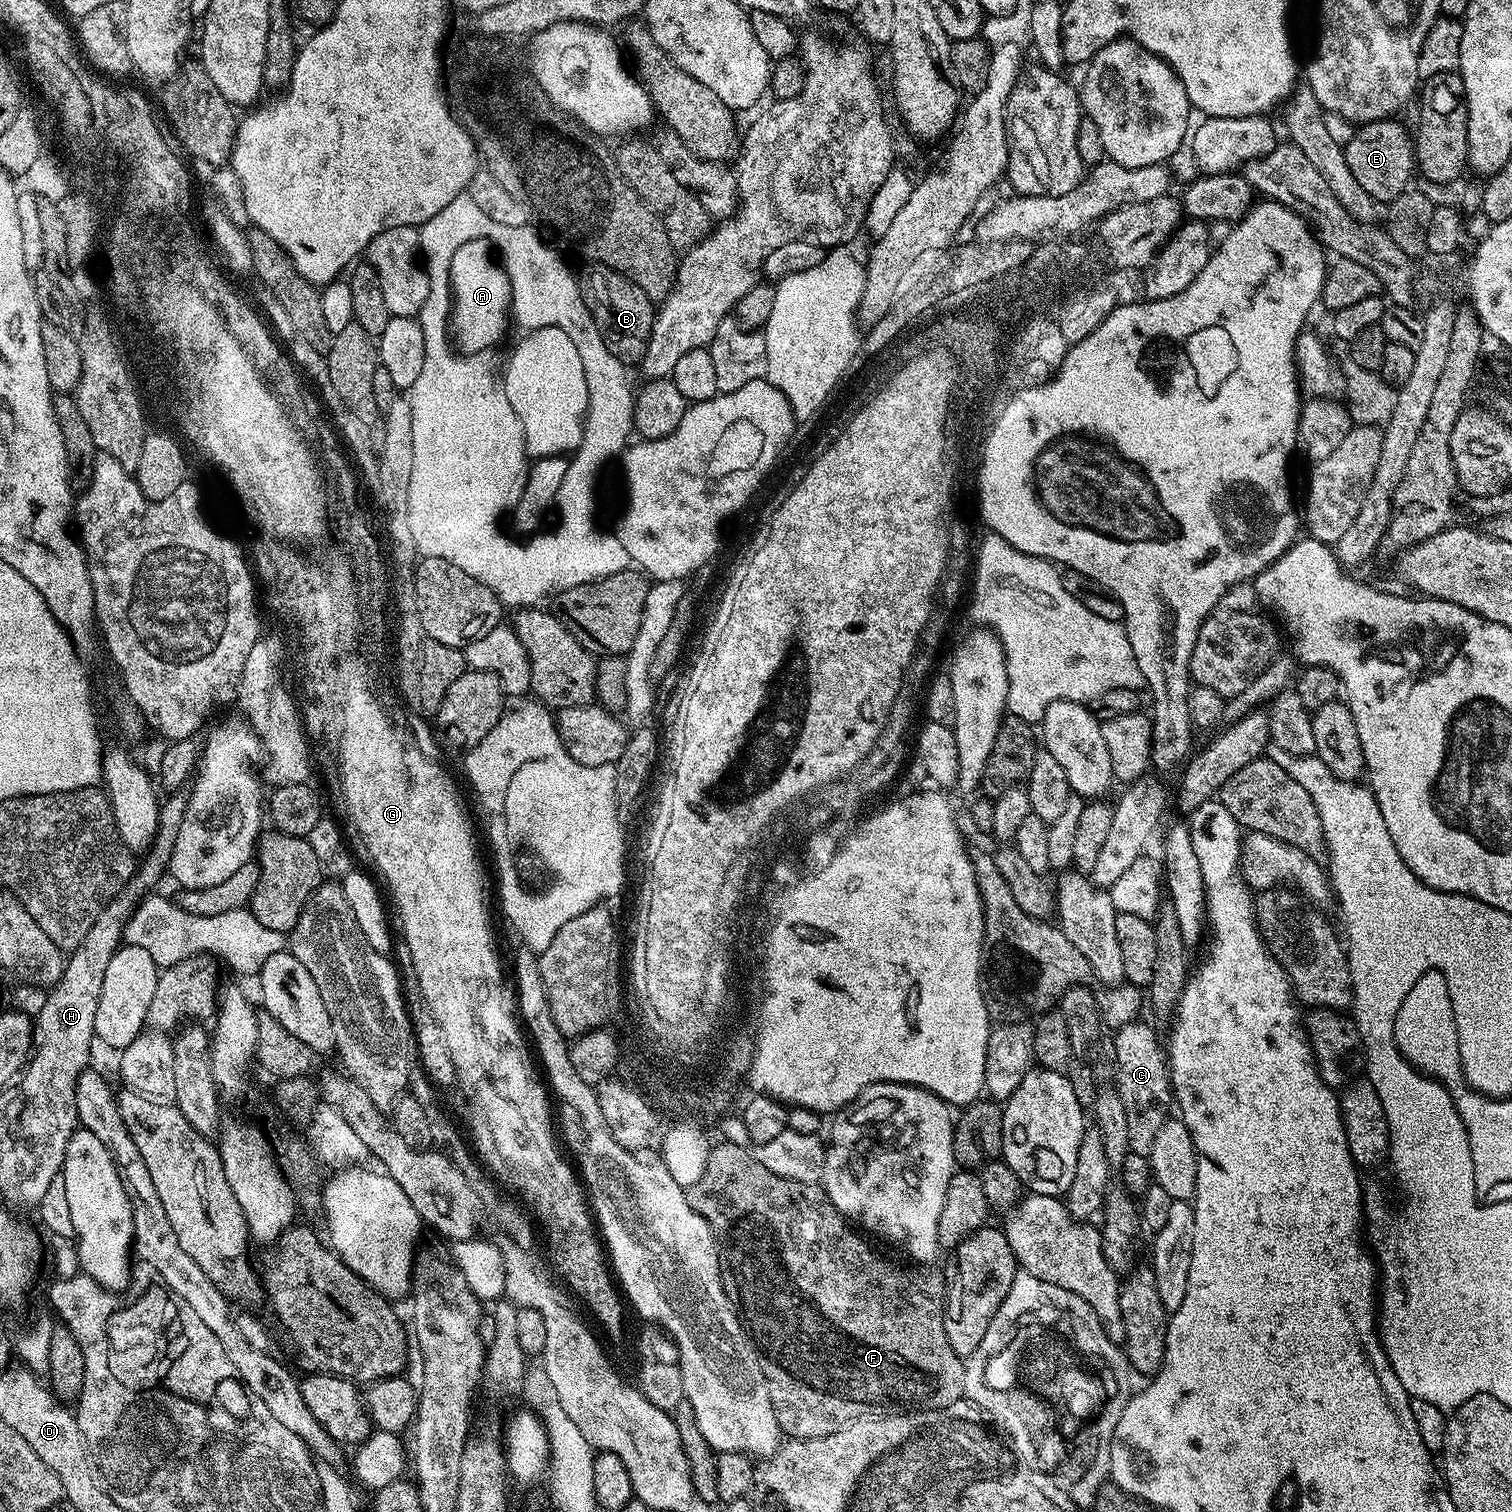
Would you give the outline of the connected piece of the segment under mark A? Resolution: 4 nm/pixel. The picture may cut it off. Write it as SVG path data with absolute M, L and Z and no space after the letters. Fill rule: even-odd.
M468 244L468 248L460 248L460 256L456 256L456 292L460 292L460 316L456 316L456 328L460 328L460 340L464 340L468 348L484 348L484 344L492 344L496 336L506 336L512 320L508 284L504 284L504 276L492 268L484 244Z

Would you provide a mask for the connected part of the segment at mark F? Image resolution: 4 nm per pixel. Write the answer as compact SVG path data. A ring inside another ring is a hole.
M725 1142L713 1143L708 1150L706 1158L706 1170L702 1170L702 1178L698 1178L698 1182L694 1182L694 1186L686 1189L688 1193L688 1201L690 1206L698 1214L702 1214L702 1218L706 1218L706 1222L710 1226L710 1230L716 1236L716 1242L720 1245L720 1273L722 1274L722 1282L726 1294L732 1298L733 1304L736 1306L737 1312L740 1314L741 1321L748 1333L748 1339L762 1353L764 1365L764 1377L768 1379L768 1389L770 1390L770 1402L774 1414L778 1418L778 1426L781 1433L785 1437L795 1438L797 1440L813 1440L814 1438L822 1438L826 1434L834 1434L839 1428L845 1424L851 1424L854 1420L867 1417L869 1414L892 1414L897 1410L939 1410L946 1406L954 1406L960 1400L965 1399L963 1382L967 1380L964 1373L965 1361L954 1350L954 1346L950 1346L950 1338L946 1338L946 1322L944 1321L944 1298L946 1295L945 1277L940 1277L932 1266L913 1266L908 1264L895 1264L892 1260L883 1260L858 1233L855 1232L853 1225L840 1213L837 1208L832 1205L830 1198L826 1195L823 1187L819 1183L807 1184L806 1182L790 1181L788 1178L779 1177L771 1170L766 1170L762 1162L747 1147L742 1145L734 1145Z

